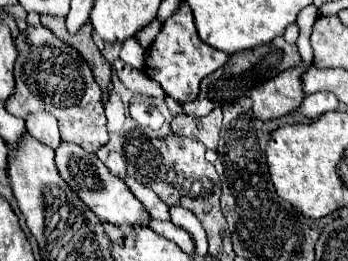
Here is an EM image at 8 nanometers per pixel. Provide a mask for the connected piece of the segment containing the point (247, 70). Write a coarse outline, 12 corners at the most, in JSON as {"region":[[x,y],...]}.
{"region":[[277,36],[235,52],[183,104],[189,116],[249,96],[295,68],[297,46]]}

